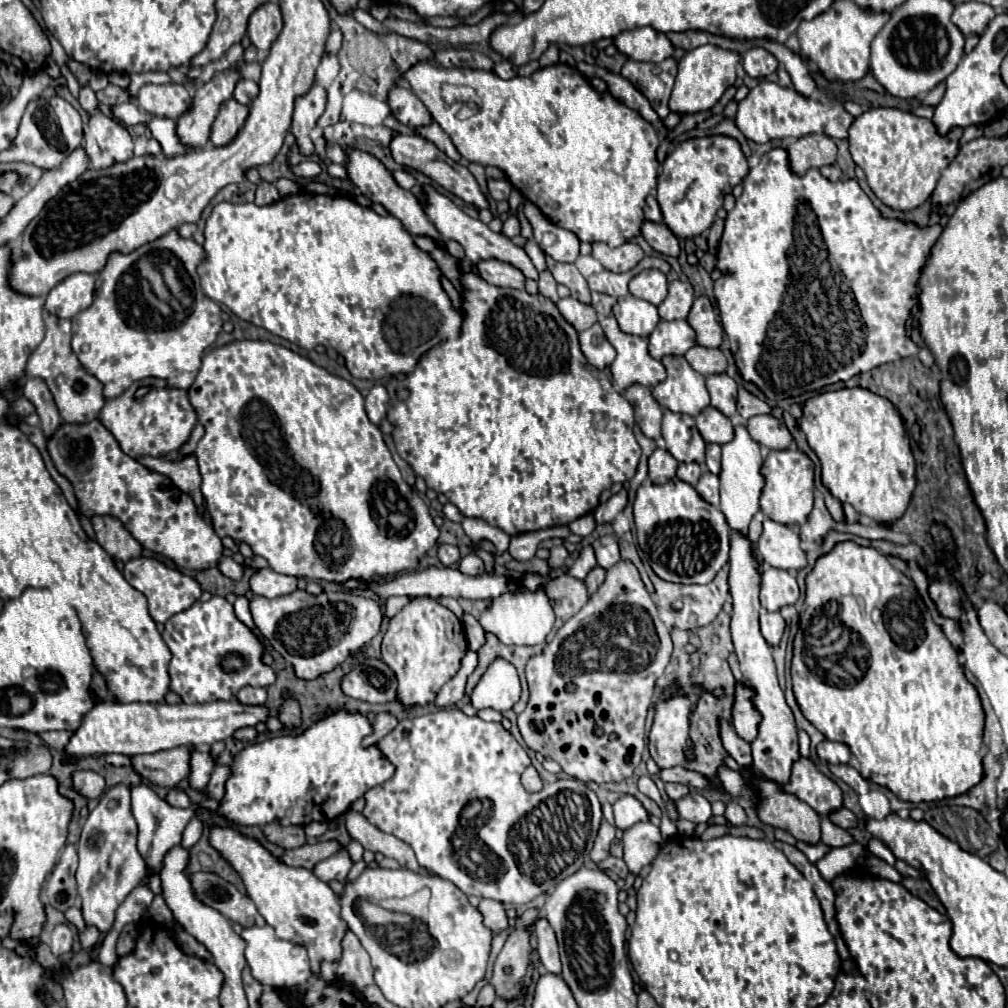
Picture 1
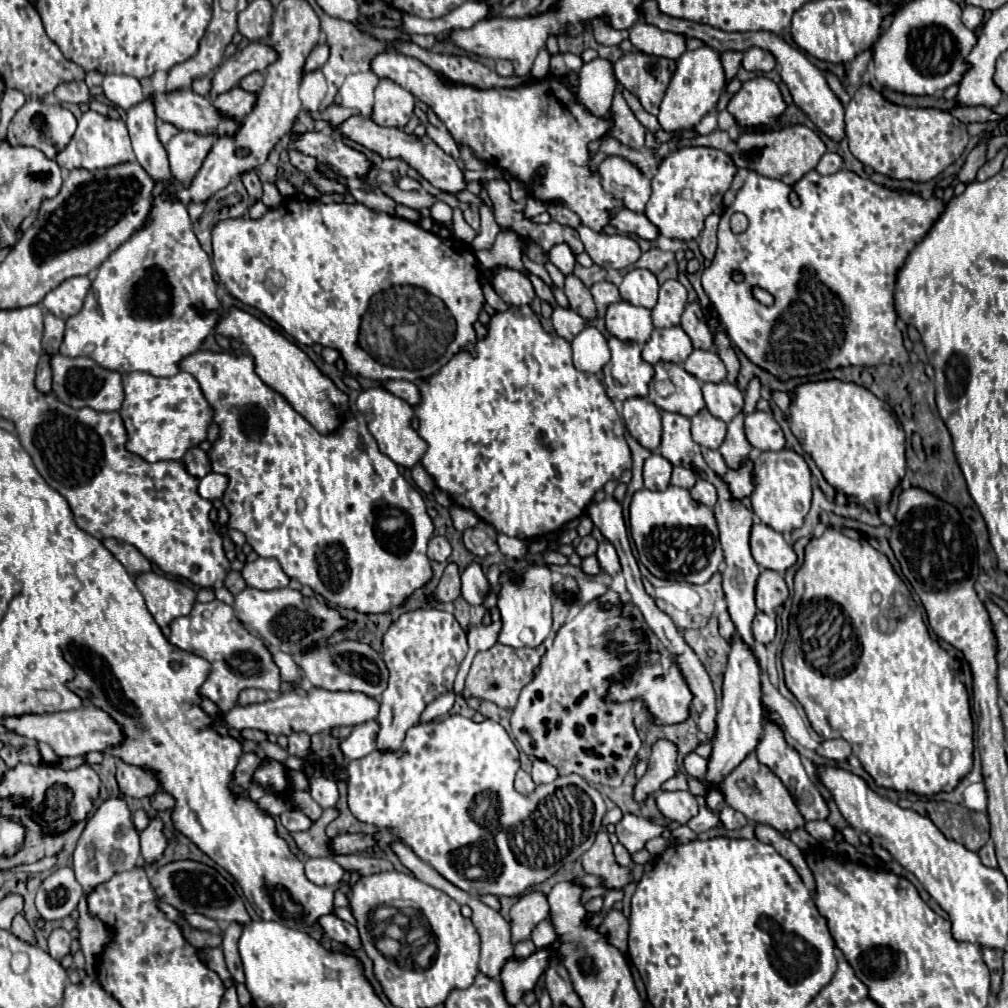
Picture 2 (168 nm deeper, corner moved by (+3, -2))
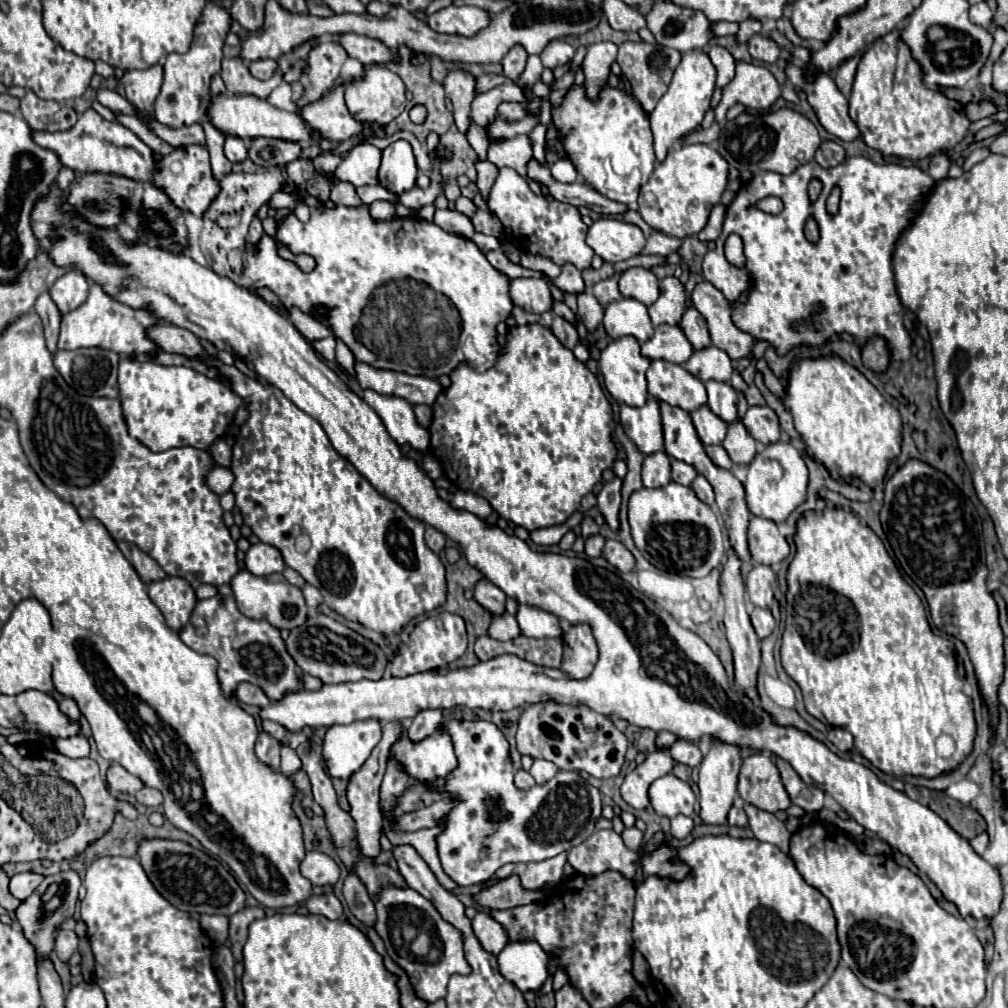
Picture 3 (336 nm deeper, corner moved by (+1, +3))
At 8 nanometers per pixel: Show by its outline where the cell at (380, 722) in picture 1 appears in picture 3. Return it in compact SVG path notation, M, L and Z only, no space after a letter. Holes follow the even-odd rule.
M378 721L330 725L322 741L322 757L330 777L346 779L356 773L382 739Z

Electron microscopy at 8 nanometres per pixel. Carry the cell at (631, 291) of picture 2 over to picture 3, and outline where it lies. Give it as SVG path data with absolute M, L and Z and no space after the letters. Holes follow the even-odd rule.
M632 267L628 271L622 273L620 277L622 281L622 295L636 299L640 303L644 303L646 307L650 307L656 299L658 299L658 279L650 269L644 267Z

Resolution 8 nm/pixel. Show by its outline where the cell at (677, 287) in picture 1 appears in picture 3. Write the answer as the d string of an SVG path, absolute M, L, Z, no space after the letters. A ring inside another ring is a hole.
M666 277L660 281L660 297L654 305L648 307L650 319L654 325L678 325L682 319L682 313L686 309L684 305L686 293L684 285L676 277Z

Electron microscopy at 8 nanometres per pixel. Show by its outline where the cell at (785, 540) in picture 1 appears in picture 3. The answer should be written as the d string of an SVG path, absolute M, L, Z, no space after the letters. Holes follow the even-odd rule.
M752 517L748 525L748 549L754 563L772 565L788 557L790 547L778 533L778 527L770 519Z

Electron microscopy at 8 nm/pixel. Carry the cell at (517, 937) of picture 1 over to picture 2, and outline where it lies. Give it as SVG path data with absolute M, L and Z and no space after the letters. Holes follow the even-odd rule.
M528 892L518 898L518 902L510 910L510 928L512 928L512 944L528 940L536 924L540 924L548 916L546 896L540 892Z

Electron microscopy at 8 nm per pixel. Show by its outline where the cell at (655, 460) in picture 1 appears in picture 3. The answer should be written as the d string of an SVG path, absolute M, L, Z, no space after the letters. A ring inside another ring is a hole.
M664 451L644 457L642 481L644 487L664 487L670 483L670 457Z

